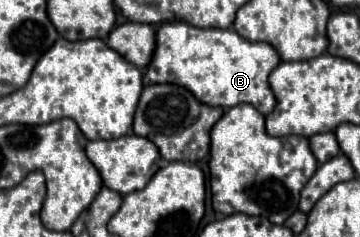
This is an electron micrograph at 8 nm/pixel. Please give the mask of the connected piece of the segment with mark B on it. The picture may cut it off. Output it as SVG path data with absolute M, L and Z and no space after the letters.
M165 22L157 30L157 48L153 54L151 64L147 66L143 74L143 82L175 82L187 90L191 90L199 102L209 104L209 106L221 106L221 108L231 108L237 104L251 104L255 106L261 114L269 114L277 100L275 94L269 86L269 74L271 70L281 62L281 56L269 42L249 42L243 36L239 36L233 28L221 30L221 28L197 28L187 22Z

